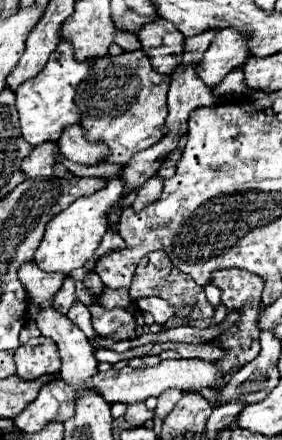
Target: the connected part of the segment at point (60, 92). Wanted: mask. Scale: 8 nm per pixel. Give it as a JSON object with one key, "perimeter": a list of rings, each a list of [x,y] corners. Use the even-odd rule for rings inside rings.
{"perimeter":[[[60,41],[56,51],[50,55],[46,67],[42,69],[42,73],[18,87],[16,109],[20,115],[20,131],[22,131],[24,141],[28,141],[34,147],[42,145],[44,141],[56,143],[60,133],[68,125],[74,125],[80,121],[80,115],[78,115],[78,109],[74,105],[72,97],[76,93],[78,83],[88,77],[90,63],[92,61],[82,61],[82,63],[76,61],[72,45],[68,41]]]}

